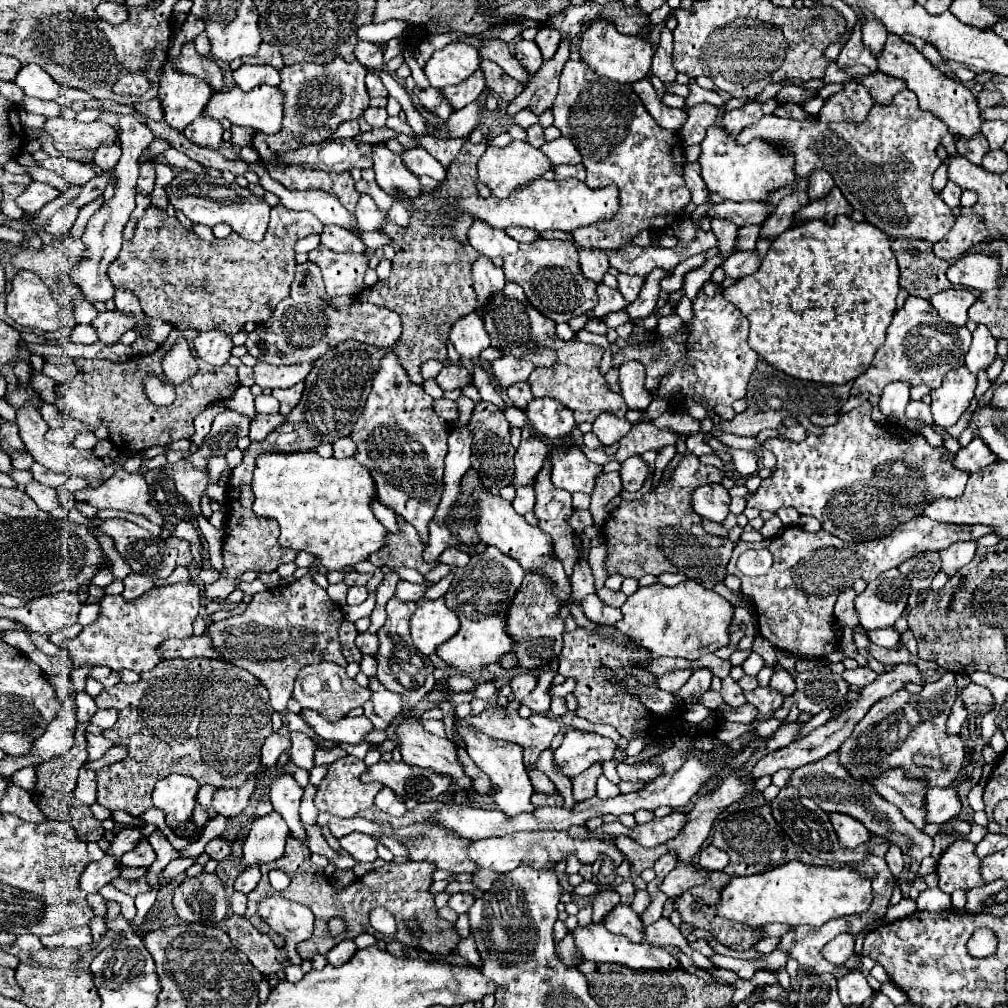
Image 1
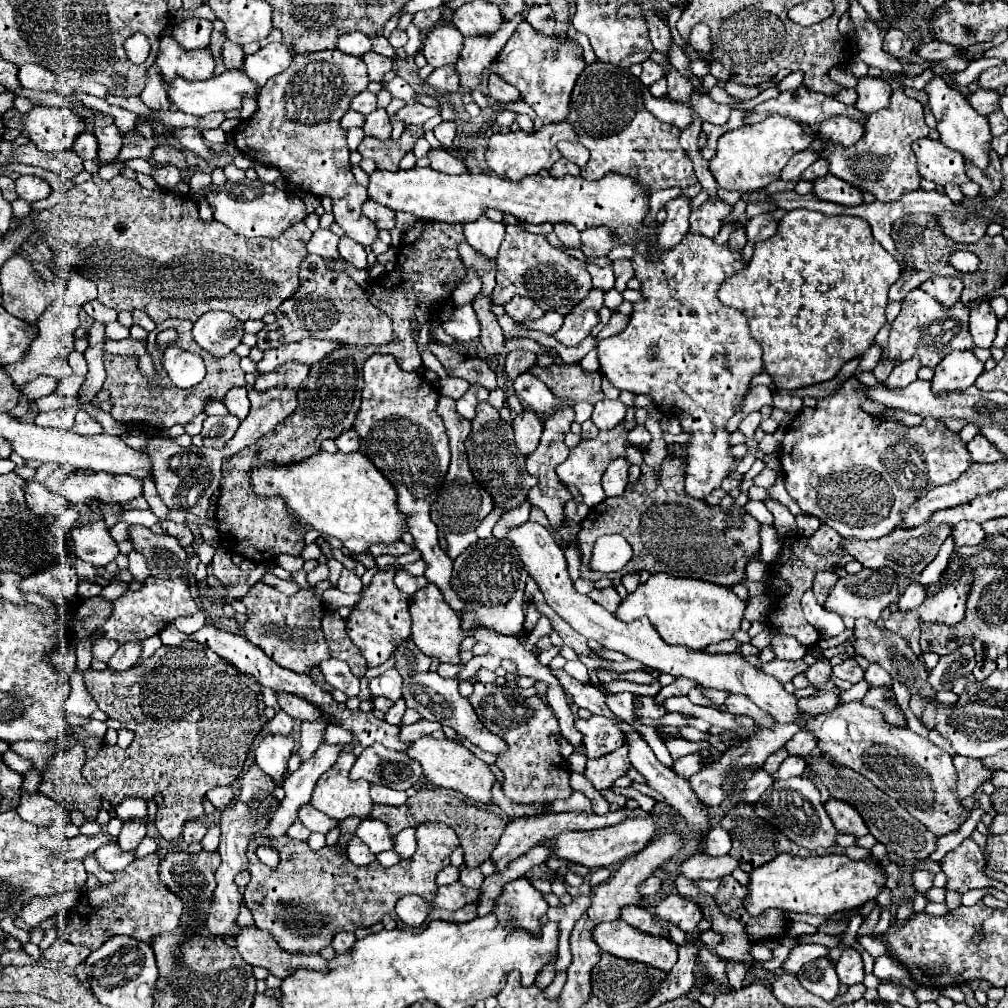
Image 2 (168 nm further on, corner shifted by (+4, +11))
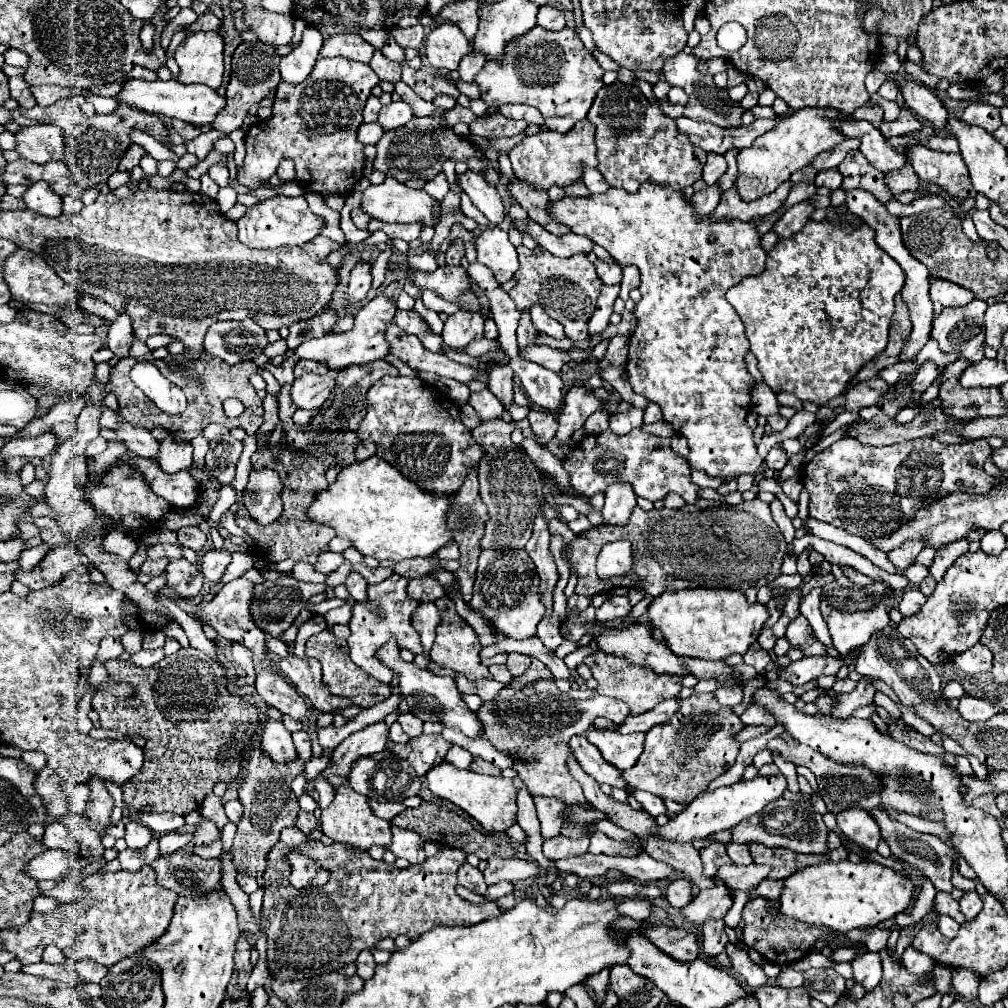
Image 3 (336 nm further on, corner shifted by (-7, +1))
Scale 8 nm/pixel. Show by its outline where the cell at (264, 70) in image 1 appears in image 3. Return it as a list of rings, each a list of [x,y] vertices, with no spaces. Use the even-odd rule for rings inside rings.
[[[310,26],[304,34],[302,34],[302,42],[300,46],[290,52],[288,56],[282,56],[280,62],[280,74],[282,80],[288,84],[300,84],[306,80],[306,76],[312,72],[316,60],[318,60],[318,52],[322,48],[322,34],[318,28]]]

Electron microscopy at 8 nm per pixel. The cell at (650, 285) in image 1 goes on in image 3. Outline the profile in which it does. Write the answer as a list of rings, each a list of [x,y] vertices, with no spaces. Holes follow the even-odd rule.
[[[718,184],[706,186],[706,188],[700,190],[700,192],[694,192],[692,204],[694,204],[696,214],[700,214],[700,216],[712,214],[712,210],[714,210],[714,208],[718,206],[718,202],[720,202],[720,196],[722,196],[722,190],[720,190]]]

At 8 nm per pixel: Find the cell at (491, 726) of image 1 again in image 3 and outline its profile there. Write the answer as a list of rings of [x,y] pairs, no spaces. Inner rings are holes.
[[[504,686],[500,698],[496,698],[494,702],[486,702],[478,710],[478,718],[486,726],[486,738],[498,750],[508,750],[518,758],[528,756],[528,764],[516,764],[514,770],[528,786],[532,796],[554,796],[568,806],[586,802],[580,784],[568,774],[566,768],[568,740],[576,734],[584,734],[596,718],[606,718],[620,724],[630,714],[626,704],[600,694],[594,694],[594,698],[588,700],[572,700],[566,692],[556,692],[548,696],[526,696],[522,690],[514,690],[510,686]]]

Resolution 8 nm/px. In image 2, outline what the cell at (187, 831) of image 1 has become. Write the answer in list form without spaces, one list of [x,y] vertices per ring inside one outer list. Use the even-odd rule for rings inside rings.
[[[185,640],[179,646],[161,646],[153,656],[125,672],[95,672],[89,668],[83,672],[83,680],[97,706],[135,734],[129,748],[103,748],[95,758],[85,760],[83,778],[103,800],[109,800],[111,806],[119,806],[125,798],[149,800],[161,792],[163,804],[157,810],[155,826],[165,840],[179,840],[183,836],[183,826],[189,820],[203,816],[203,796],[211,786],[233,784],[239,774],[243,774],[247,754],[255,738],[267,726],[261,686],[207,646],[191,640]]]

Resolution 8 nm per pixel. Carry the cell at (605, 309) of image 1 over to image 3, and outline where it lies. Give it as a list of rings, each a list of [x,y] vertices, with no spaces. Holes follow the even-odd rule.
[[[598,258],[594,262],[594,266],[596,266],[596,274],[600,276],[600,280],[604,284],[618,284],[622,280],[622,268],[620,268],[620,264],[616,264],[616,262],[604,262],[604,260]]]

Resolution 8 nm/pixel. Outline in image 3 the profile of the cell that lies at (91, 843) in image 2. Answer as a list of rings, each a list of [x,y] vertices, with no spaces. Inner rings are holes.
[[[46,850],[26,864],[24,874],[34,880],[62,880],[74,858],[76,856],[66,854],[64,850]]]

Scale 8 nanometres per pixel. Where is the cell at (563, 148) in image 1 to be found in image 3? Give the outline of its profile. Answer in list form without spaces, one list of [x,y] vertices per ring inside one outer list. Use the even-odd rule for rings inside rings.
[[[586,168],[584,176],[582,176],[582,182],[586,184],[586,188],[592,194],[602,194],[602,192],[606,192],[610,188],[610,184],[604,180],[604,176],[596,168]]]

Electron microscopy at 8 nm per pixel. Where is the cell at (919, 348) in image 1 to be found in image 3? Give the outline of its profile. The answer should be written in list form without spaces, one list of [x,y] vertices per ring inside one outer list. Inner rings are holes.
[[[974,298],[970,304],[962,308],[946,308],[940,316],[934,318],[932,324],[932,338],[940,344],[942,352],[960,352],[970,362],[978,362],[984,358],[982,344],[984,344],[984,312],[986,302]]]

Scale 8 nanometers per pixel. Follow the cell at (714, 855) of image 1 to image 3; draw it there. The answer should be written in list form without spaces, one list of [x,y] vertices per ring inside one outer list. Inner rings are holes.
[[[726,844],[726,850],[728,850],[728,856],[732,858],[734,864],[742,864],[742,866],[748,866],[752,864],[752,856],[750,856],[750,850],[748,846],[744,844]]]

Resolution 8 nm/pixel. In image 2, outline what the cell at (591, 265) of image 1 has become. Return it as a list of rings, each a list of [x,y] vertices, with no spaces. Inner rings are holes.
[[[555,224],[555,234],[557,234],[557,238],[559,238],[567,248],[577,248],[577,250],[581,250],[581,232],[579,232],[575,226]]]

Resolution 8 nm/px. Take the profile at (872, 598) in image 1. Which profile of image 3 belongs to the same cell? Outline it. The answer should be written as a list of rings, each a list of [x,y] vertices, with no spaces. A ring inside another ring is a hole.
[[[832,566],[832,574],[836,576],[836,580],[828,586],[822,586],[820,612],[828,624],[828,632],[830,632],[834,648],[840,654],[848,654],[854,648],[862,648],[874,632],[878,632],[890,624],[888,608],[894,606],[896,600],[890,592],[892,588],[888,588],[886,584],[874,582],[872,586],[866,586],[866,588],[858,586],[858,584],[850,582],[838,566]]]

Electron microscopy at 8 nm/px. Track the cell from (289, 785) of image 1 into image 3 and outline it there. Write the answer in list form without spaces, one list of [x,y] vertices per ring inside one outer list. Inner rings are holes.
[[[268,718],[262,728],[262,748],[270,754],[272,760],[278,762],[294,760],[298,756],[290,732],[284,728],[280,720],[272,720],[272,718]]]

